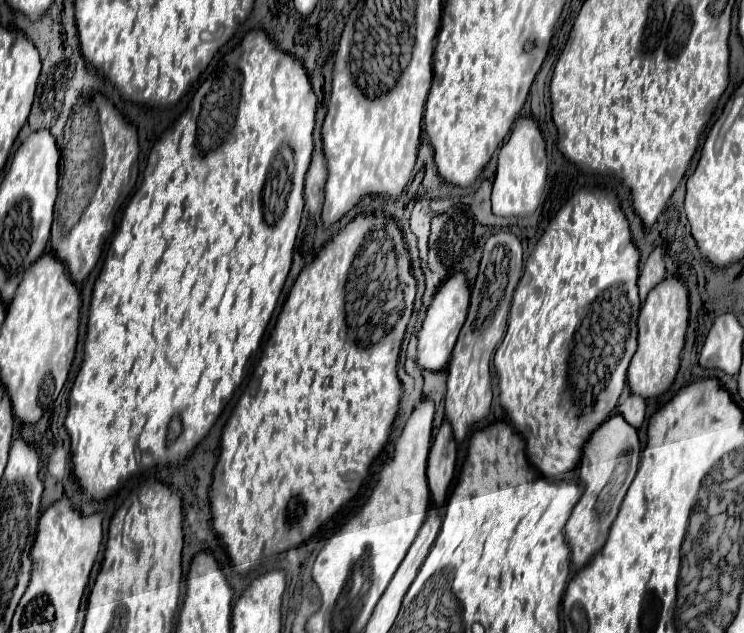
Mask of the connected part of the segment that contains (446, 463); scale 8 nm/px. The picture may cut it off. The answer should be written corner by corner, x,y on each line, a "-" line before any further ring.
444,421
432,443
432,453
428,457
428,485
436,505
446,503
448,485
454,475
454,463
456,463
456,451
454,451
452,427
448,421

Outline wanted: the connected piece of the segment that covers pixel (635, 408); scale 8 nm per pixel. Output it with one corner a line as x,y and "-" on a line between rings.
630,395
624,403
618,405
618,413
634,427
640,427
646,419
646,403
640,395

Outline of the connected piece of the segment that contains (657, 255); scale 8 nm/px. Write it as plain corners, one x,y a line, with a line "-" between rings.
656,247
656,249
650,253
646,265
644,265
642,271
640,271
638,287
640,287
640,299
642,299
642,301
646,299
648,291
650,291
652,287
656,287
656,285
664,279
664,273
666,273
666,269
664,269
664,259
662,259
662,249

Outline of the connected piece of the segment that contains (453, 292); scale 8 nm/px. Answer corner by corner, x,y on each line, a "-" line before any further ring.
456,273
456,277
448,277
448,281
444,281
438,289
438,293
434,295
428,311
426,311
426,319
422,323
422,329
418,331
418,357
416,363
422,369
428,371
442,371
452,355
456,337
466,321
466,313
468,313
468,303
470,303
470,289
466,285
464,273

